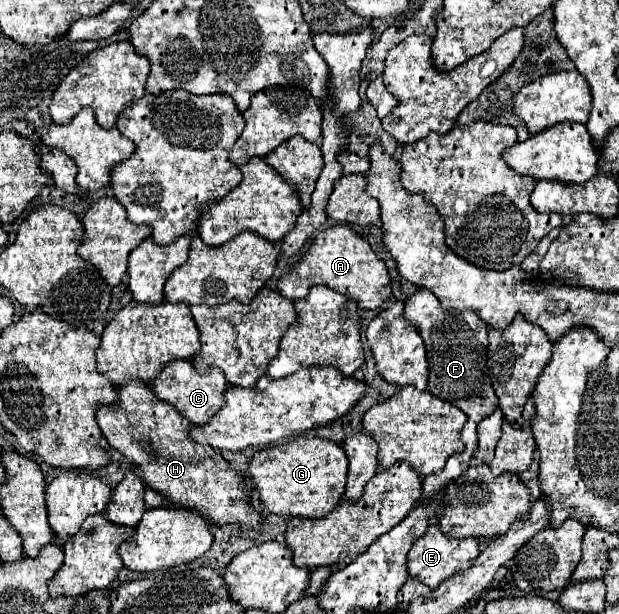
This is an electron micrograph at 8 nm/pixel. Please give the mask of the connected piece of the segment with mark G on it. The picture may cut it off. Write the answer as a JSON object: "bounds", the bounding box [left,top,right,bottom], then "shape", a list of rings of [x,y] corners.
{"bounds":[249,436,347,518],"shape":[[[297,436],[283,446],[269,446],[255,452],[249,462],[249,478],[255,490],[259,490],[267,512],[279,516],[321,518],[343,498],[347,482],[347,456],[333,440]]]}

